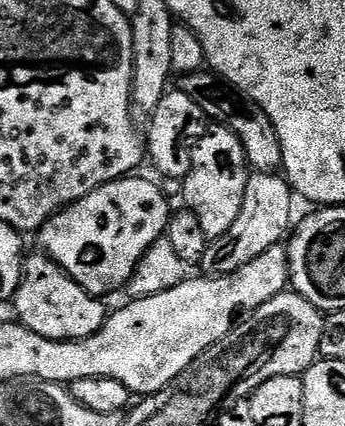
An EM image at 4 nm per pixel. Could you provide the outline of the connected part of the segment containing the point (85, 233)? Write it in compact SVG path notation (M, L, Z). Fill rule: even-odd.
M139 176L117 178L88 196L65 206L37 231L41 249L80 288L95 296L107 296L127 285L148 248L163 241L172 207L166 194L154 182Z

